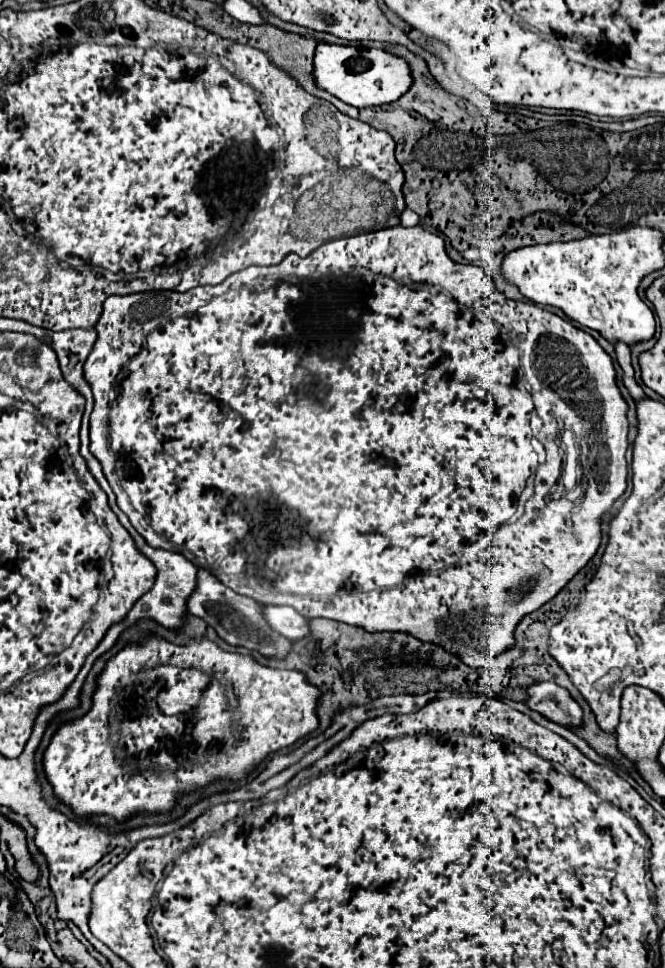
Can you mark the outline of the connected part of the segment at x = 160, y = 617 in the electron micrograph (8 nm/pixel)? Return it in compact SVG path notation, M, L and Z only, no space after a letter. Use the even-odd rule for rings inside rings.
M110 506L114 510L114 514L118 516L120 524L132 534L134 542L136 542L136 548L156 566L156 580L154 580L154 586L150 592L146 592L130 610L130 614L126 614L124 620L120 620L116 626L132 626L138 618L152 618L168 628L178 628L180 626L180 620L186 612L186 598L192 594L194 586L196 586L196 566L186 560L182 554L176 554L176 552L166 552L166 550L160 550L160 548L152 548L146 544L146 540L134 530L134 526L130 524L128 516L118 508L118 506Z

